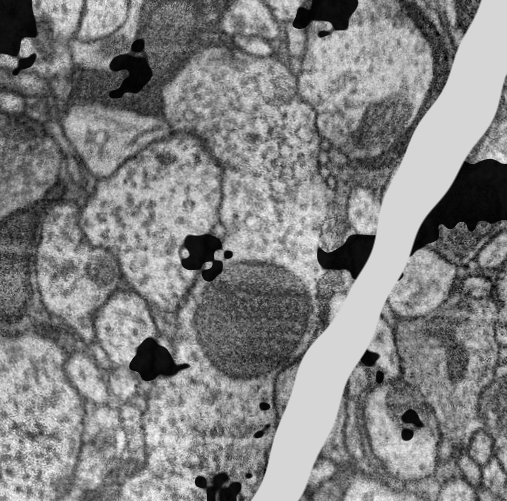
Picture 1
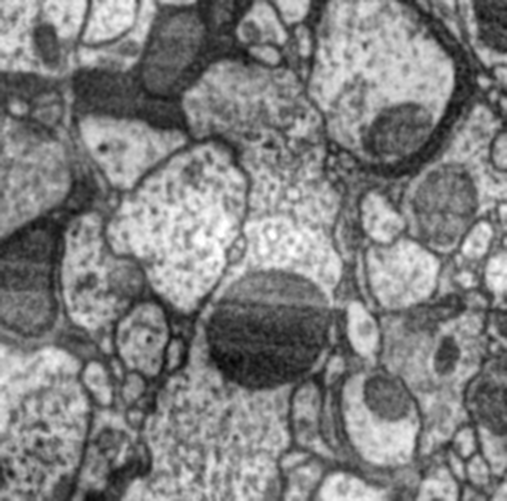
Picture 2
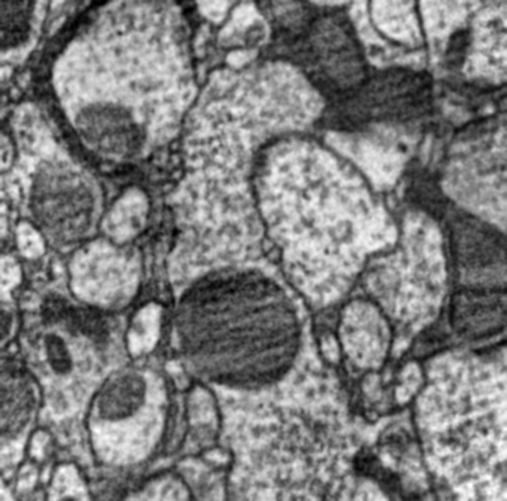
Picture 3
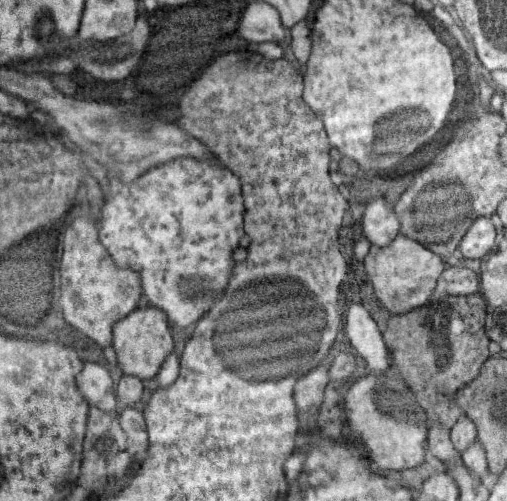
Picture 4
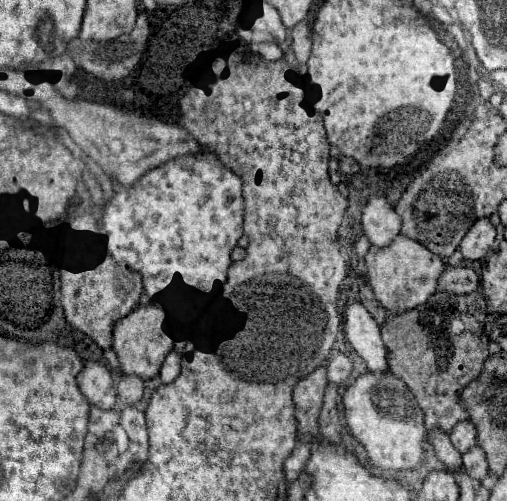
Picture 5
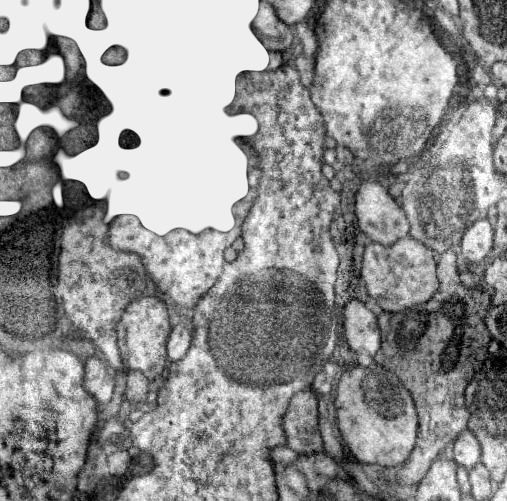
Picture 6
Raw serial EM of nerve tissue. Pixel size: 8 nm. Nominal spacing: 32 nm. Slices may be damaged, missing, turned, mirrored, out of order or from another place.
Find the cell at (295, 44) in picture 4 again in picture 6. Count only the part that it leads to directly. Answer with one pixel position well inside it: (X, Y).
(310, 44)

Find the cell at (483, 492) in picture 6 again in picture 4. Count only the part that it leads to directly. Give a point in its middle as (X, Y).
(475, 457)

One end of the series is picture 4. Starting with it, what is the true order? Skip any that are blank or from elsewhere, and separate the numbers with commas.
4, 5, 1, 2, 3, 6

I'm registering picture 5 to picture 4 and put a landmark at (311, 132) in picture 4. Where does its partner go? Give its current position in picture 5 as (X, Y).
(311, 132)

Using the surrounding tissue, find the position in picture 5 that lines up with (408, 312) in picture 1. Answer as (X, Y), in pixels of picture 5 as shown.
(394, 305)

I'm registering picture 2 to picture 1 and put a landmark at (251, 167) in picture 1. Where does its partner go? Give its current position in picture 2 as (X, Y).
(269, 177)

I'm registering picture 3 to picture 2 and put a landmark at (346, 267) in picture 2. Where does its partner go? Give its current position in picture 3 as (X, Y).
(160, 267)

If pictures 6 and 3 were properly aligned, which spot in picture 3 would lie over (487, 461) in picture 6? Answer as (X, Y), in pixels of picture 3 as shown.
(19, 461)

